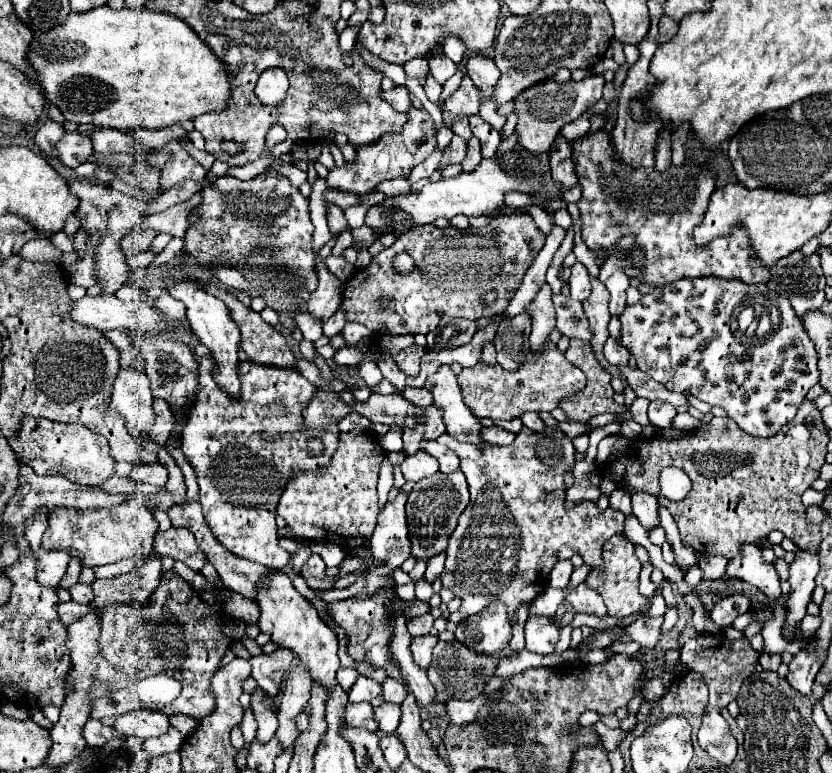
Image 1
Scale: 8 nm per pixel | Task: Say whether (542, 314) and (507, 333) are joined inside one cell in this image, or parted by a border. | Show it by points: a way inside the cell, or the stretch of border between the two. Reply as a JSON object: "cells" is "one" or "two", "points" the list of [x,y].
{"cells":"two","points":[[525,312],[530,313],[532,317],[532,331],[529,337],[530,352]]}

